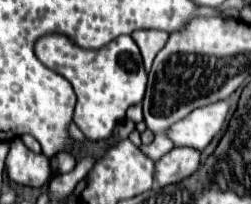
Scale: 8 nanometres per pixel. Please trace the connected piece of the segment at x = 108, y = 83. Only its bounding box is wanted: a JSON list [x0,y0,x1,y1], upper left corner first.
[35,33,147,141]

